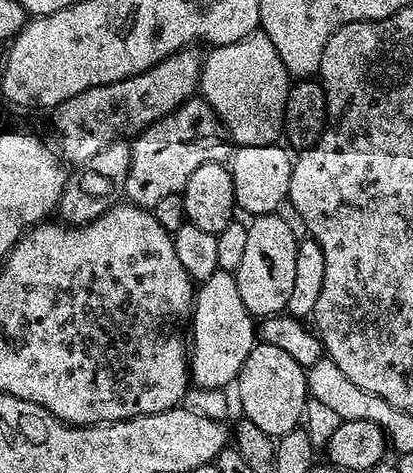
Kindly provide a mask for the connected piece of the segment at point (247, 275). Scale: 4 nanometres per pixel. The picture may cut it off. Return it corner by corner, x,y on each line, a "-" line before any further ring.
277,214
255,216
249,221
246,255
250,261
240,272
240,298
251,316
265,318
287,311
286,303
295,295
299,243
300,240

